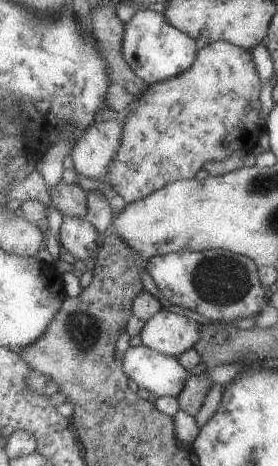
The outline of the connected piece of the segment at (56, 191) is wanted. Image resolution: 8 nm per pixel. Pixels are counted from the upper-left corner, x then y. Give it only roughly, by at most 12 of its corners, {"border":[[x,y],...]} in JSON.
{"border":[[63,180],[51,190],[53,206],[66,217],[86,219],[89,193]]}

